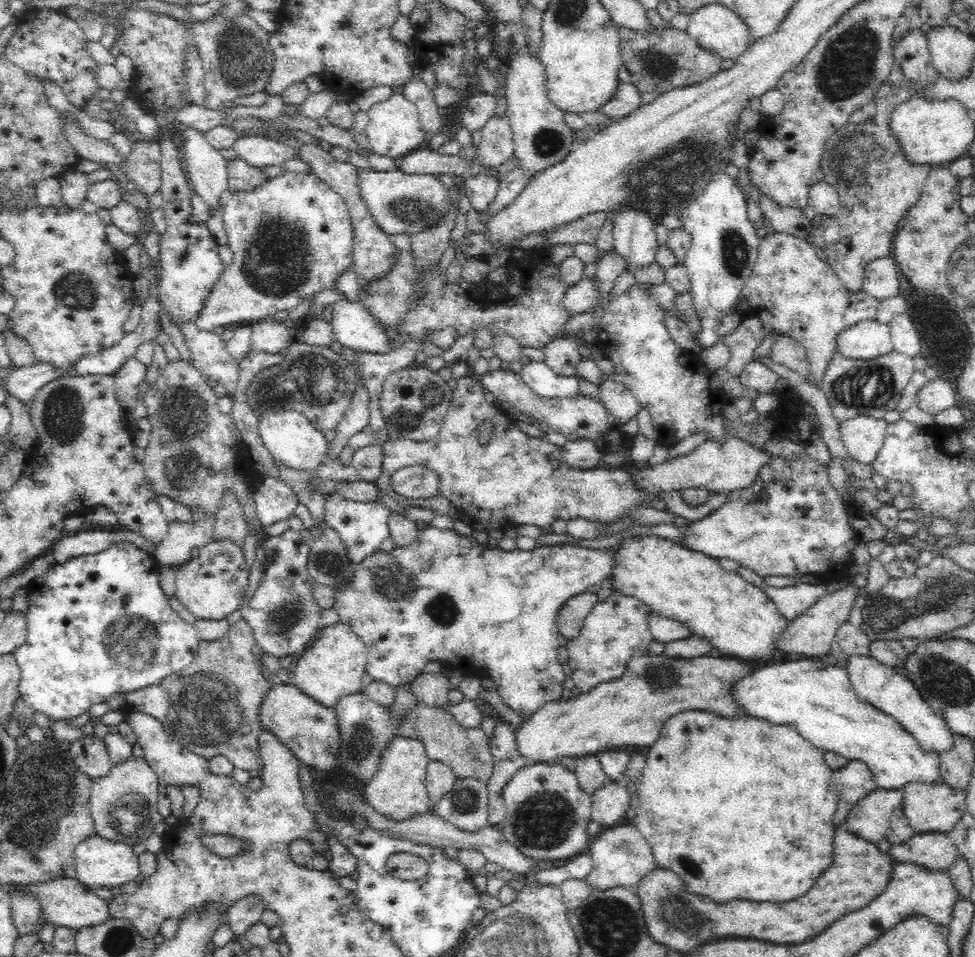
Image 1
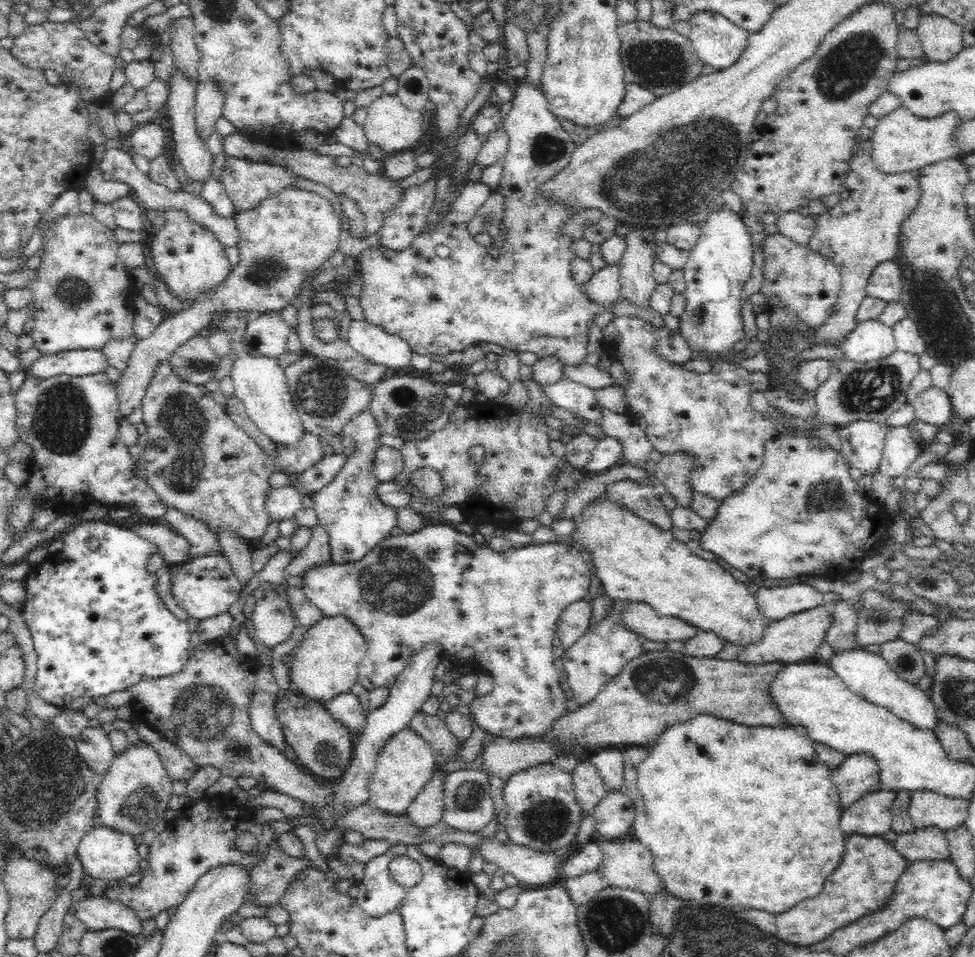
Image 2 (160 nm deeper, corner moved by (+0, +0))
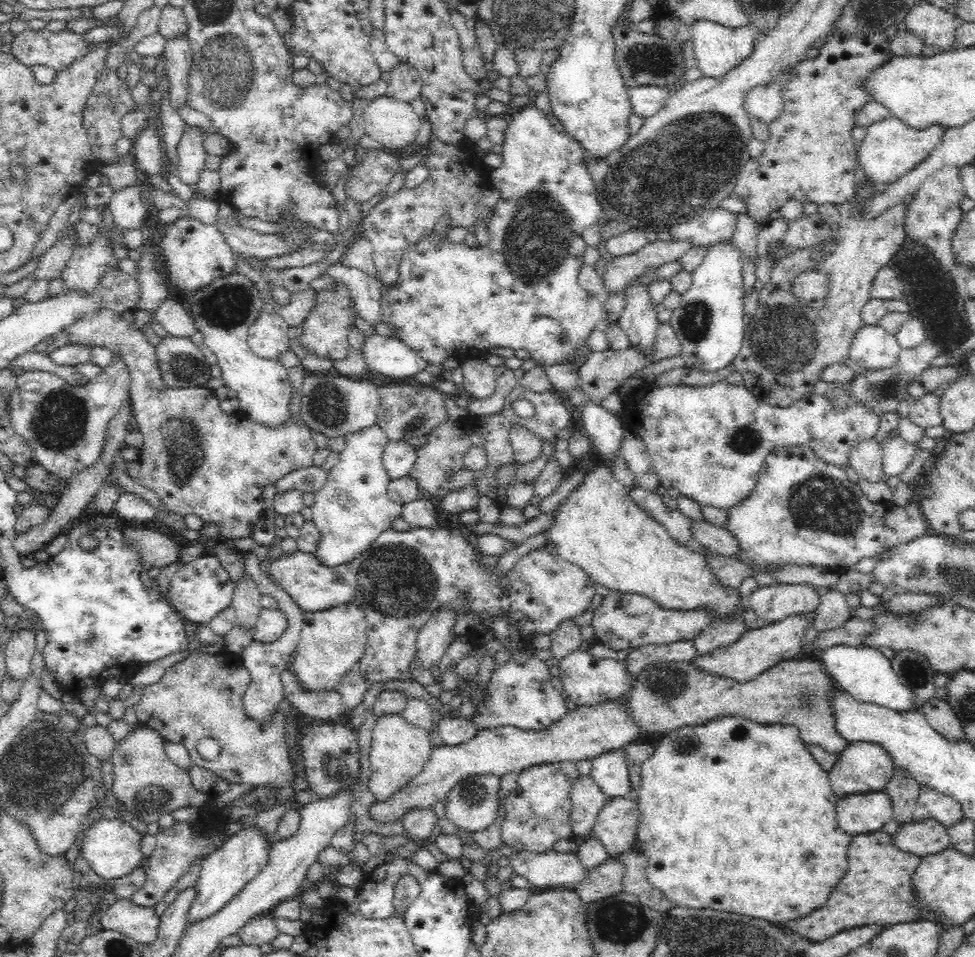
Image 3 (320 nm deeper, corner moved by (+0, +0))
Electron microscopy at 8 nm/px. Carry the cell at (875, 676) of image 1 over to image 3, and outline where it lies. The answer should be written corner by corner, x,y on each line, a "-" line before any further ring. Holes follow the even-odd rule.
838,645
821,651
823,669
841,690
847,691
861,702
884,706
900,714
920,712
916,696
899,681
888,659
878,648

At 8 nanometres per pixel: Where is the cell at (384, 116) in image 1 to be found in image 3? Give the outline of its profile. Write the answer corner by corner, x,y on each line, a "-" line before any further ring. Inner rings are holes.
392,95
376,98
364,110
363,118
365,133
392,150
413,146
424,122
423,118
414,113
409,103
395,100

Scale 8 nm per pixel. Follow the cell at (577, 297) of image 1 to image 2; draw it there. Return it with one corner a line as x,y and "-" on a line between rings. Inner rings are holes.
619,264
606,265
599,271
594,272
584,284
581,284
583,297
600,306
615,303
621,296
619,276

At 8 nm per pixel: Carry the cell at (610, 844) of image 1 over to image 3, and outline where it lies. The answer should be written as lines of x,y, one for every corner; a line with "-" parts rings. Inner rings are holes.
636,847
621,852
610,859
619,862
623,866
621,883
624,892
635,894
644,905
661,913
670,910
675,905
668,900
662,890
650,884
645,871
649,865
647,858

